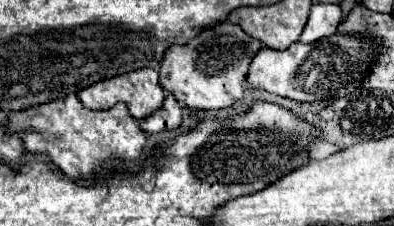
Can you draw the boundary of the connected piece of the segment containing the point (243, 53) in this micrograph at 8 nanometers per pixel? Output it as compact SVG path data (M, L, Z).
M221 22L211 28L201 30L191 42L173 44L159 68L161 86L171 92L179 102L187 104L195 110L221 110L229 108L243 100L247 70L253 56L263 48L263 44L249 34L245 34L239 26Z

